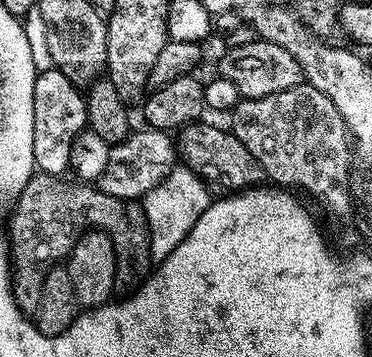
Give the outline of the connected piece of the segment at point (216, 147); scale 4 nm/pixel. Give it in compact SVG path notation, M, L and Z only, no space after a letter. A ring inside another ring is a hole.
M204 123L188 124L177 133L177 155L187 168L205 182L217 180L224 190L243 190L263 185L266 180L263 168L244 144L230 130Z

